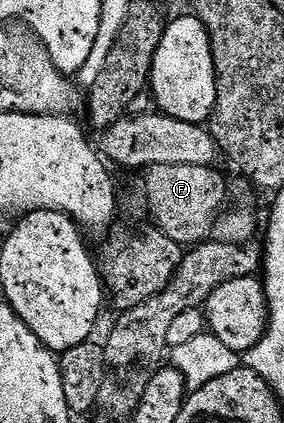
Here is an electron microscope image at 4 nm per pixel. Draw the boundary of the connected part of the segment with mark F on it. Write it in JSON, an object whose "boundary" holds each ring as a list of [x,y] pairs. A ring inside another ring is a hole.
{"boundary":[[[151,165],[144,170],[145,201],[149,204],[150,215],[153,216],[152,224],[182,247],[200,245],[213,232],[213,222],[219,216],[221,200],[225,197],[225,177],[215,170],[216,168],[208,165]]]}

